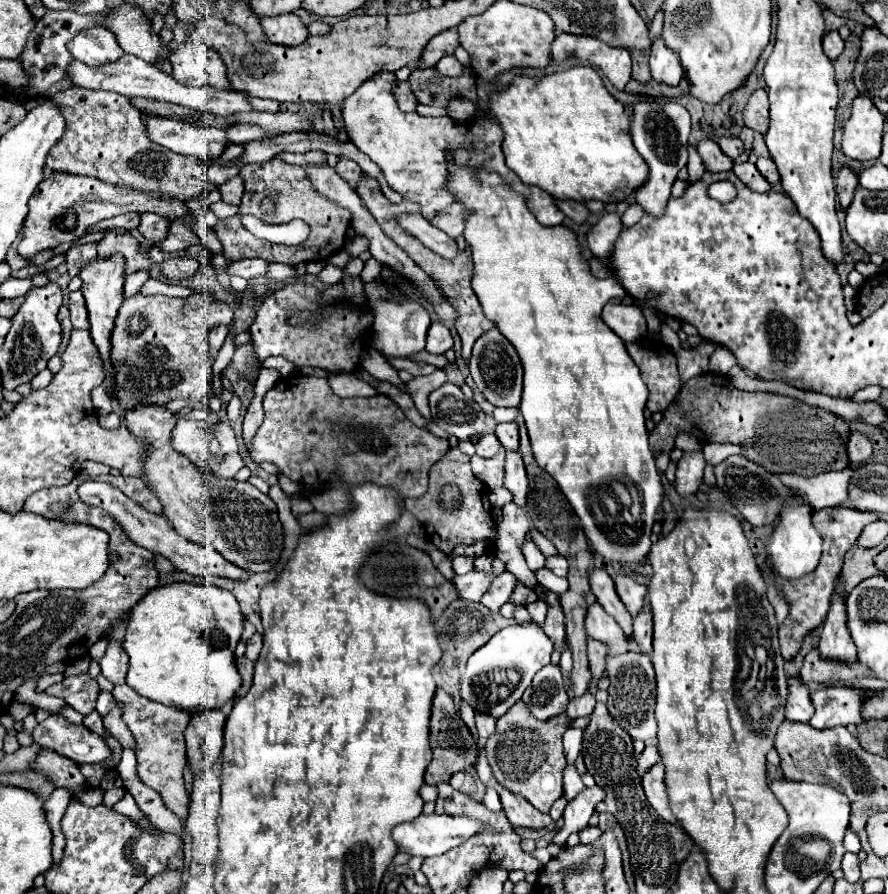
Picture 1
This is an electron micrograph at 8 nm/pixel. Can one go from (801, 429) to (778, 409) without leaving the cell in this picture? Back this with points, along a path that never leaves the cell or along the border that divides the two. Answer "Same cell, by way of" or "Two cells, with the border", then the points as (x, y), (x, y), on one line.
Same cell, by way of (788, 420)

